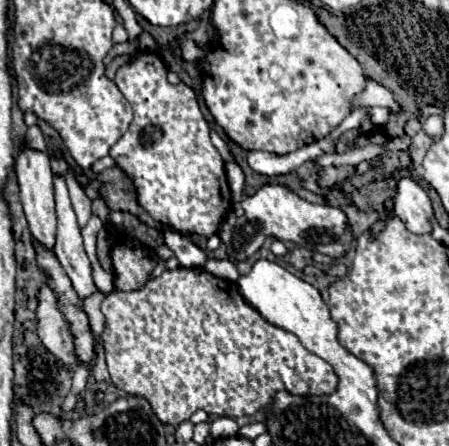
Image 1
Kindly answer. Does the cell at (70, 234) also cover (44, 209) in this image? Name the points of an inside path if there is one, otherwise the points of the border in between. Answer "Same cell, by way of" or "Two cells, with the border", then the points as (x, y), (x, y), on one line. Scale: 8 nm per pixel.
Two cells, with the border (53, 251), (53, 245), (56, 243), (57, 234), (56, 203), (55, 193), (53, 193), (53, 179), (56, 177)

